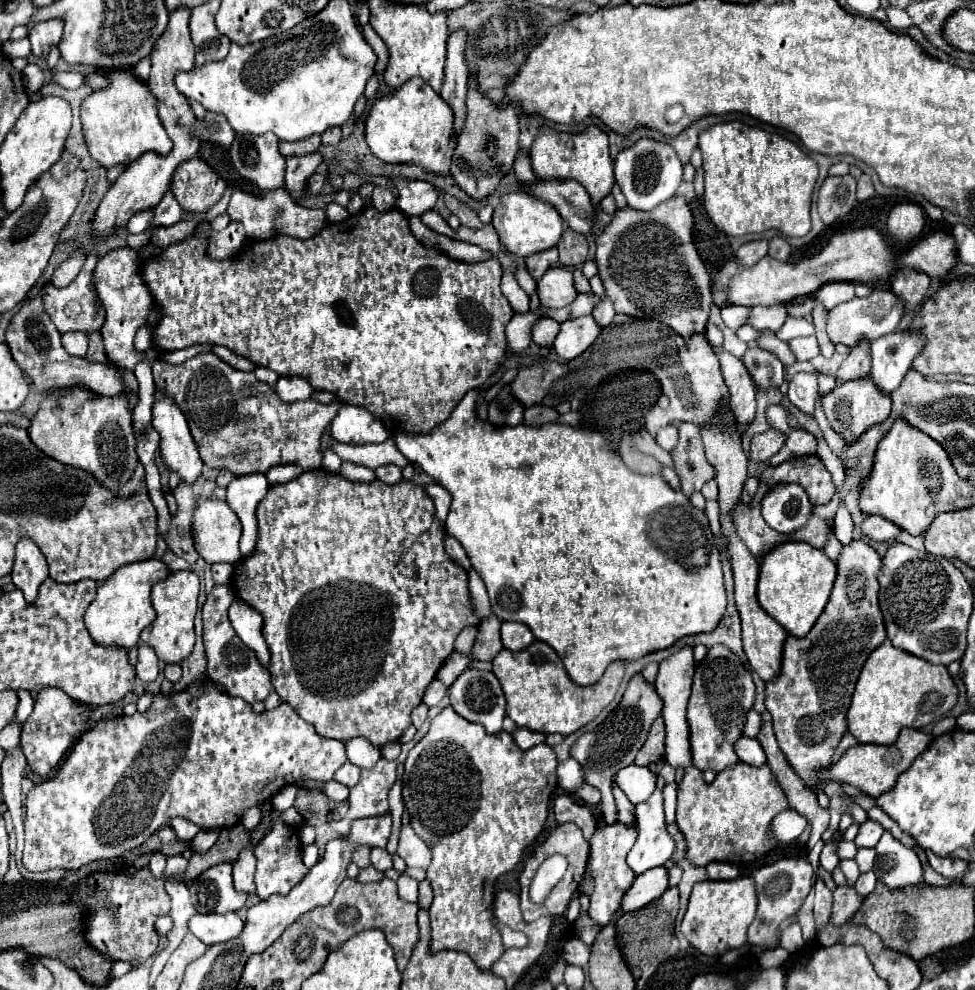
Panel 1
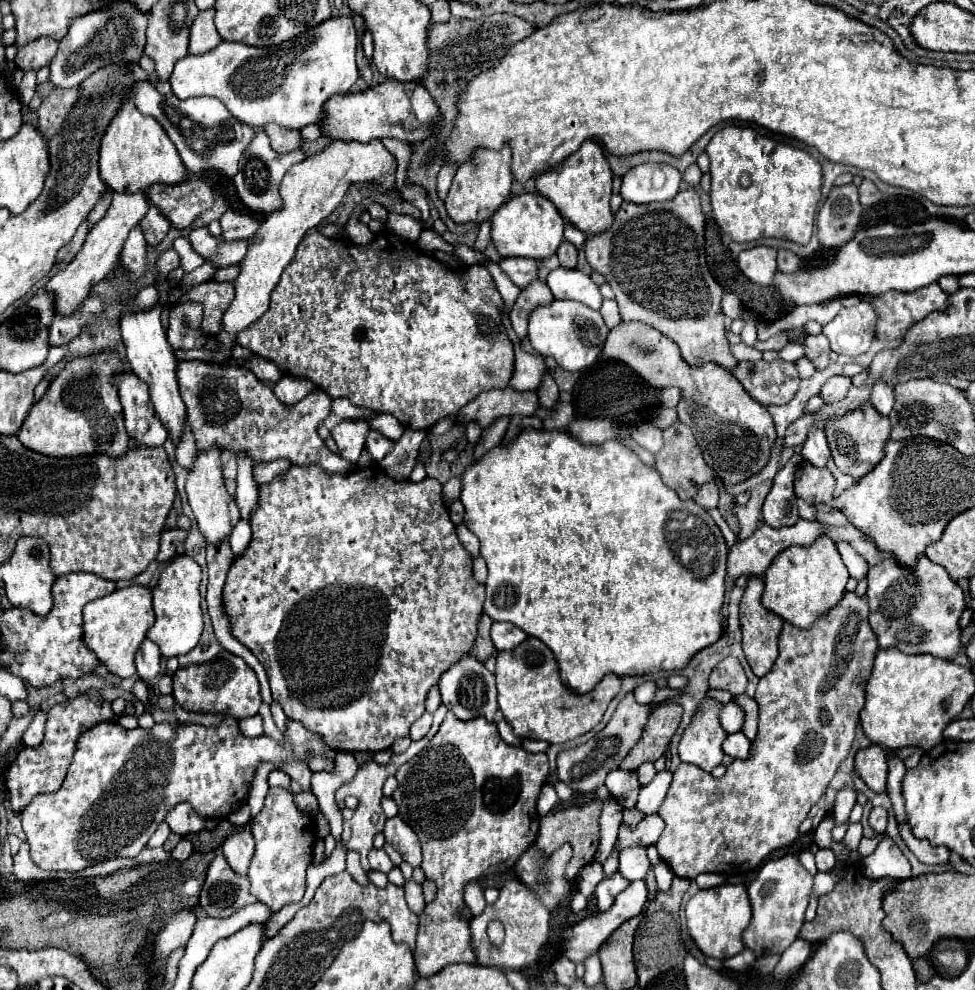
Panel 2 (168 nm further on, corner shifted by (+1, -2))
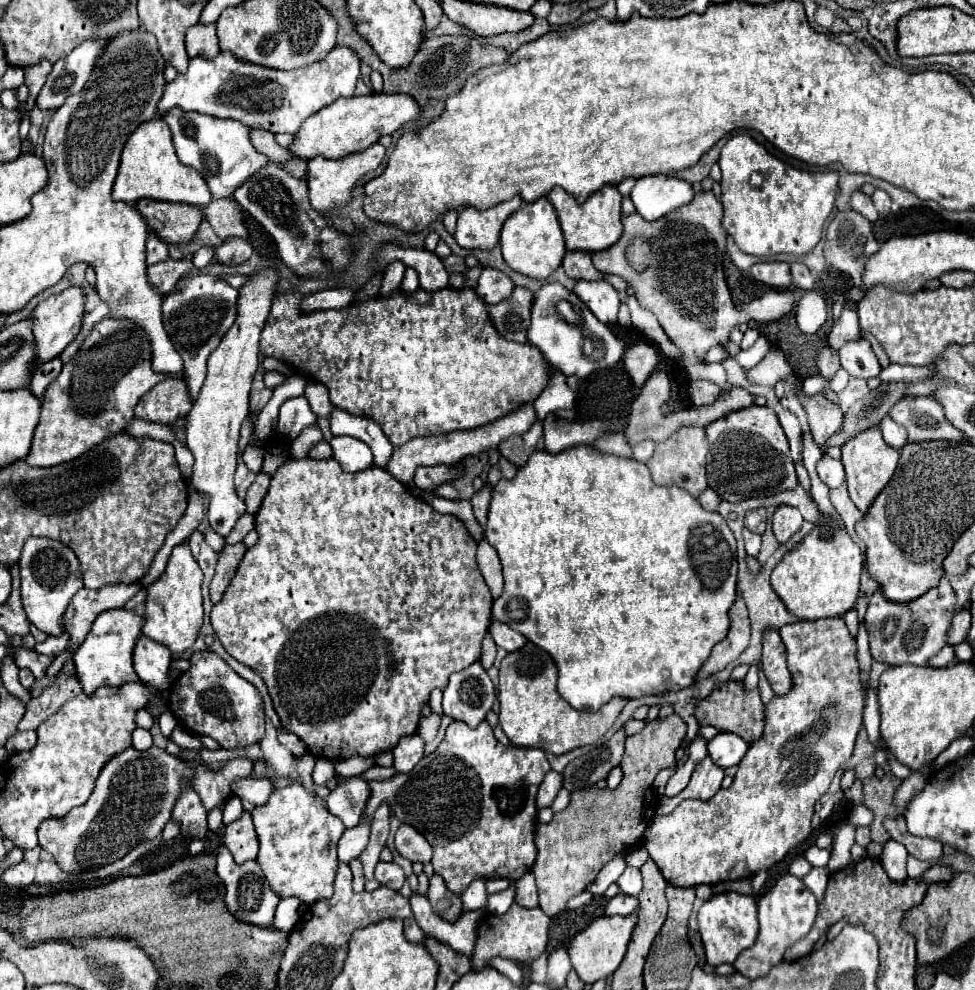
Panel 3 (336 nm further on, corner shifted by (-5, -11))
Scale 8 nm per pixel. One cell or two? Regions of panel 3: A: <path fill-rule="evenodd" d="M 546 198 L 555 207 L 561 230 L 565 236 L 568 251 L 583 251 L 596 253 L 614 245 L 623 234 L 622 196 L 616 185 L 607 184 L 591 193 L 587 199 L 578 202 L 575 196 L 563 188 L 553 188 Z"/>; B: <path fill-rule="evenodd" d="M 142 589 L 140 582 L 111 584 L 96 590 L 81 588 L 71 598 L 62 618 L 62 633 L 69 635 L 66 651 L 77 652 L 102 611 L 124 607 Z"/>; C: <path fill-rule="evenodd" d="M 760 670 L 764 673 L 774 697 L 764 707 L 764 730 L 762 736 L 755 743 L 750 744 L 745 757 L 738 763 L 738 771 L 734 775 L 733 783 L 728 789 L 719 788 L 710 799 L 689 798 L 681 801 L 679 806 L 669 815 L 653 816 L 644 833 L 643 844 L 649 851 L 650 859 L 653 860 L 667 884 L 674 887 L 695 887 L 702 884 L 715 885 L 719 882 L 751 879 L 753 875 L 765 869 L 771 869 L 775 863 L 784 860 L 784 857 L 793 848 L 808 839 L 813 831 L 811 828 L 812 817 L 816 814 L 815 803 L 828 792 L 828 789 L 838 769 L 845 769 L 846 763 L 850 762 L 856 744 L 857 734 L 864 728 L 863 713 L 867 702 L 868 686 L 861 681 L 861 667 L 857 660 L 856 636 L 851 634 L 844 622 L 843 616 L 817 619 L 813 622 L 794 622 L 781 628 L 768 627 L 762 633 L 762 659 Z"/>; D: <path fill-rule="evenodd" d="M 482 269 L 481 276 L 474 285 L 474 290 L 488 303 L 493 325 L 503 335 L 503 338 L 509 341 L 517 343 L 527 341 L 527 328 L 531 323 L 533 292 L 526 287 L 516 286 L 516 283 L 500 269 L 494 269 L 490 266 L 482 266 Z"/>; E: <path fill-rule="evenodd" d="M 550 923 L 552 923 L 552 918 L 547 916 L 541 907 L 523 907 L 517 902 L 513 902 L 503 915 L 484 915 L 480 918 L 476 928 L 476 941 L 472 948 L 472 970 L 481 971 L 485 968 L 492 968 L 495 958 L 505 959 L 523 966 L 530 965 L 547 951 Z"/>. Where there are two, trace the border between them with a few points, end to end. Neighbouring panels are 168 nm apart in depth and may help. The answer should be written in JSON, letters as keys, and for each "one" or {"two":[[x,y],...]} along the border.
{"A":"one","B":"one","C":{"two":[[778,628],[779,637],[785,648],[790,686],[784,694],[775,695]]},"D":{"two":[[516,286],[508,298],[488,305]]},"E":"one"}

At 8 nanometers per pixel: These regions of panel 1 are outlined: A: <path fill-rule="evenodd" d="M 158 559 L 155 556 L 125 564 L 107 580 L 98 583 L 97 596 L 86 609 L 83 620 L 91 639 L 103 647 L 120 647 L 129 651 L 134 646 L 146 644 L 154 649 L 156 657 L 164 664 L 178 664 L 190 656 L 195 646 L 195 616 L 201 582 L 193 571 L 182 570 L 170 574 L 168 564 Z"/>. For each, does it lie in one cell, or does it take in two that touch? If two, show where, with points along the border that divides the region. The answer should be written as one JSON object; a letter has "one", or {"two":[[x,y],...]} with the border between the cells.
{"A":{"two":[[169,573],[150,590],[155,618],[140,632],[139,644]]}}

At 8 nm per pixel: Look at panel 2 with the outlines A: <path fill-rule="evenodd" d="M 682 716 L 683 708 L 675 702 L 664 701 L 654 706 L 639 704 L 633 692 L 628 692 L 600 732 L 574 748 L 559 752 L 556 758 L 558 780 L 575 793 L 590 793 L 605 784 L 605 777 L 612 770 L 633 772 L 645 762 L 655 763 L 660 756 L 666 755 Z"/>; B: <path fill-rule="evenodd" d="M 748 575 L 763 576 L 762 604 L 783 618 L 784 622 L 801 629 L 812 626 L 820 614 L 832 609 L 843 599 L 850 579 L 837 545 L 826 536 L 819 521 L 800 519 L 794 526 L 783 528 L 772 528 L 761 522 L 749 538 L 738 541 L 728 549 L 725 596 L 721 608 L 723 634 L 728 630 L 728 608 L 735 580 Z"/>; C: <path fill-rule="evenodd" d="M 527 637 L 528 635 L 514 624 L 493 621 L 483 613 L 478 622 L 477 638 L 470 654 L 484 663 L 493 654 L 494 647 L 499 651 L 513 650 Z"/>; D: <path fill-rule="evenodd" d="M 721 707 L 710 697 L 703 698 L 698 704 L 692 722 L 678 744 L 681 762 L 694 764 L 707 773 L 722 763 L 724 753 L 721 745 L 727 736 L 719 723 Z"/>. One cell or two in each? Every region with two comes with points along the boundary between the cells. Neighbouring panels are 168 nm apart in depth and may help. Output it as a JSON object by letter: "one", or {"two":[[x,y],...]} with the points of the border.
{"A":{"two":[[653,706],[640,736],[620,761],[619,768]]},"B":{"two":[[824,533],[806,546],[794,544],[785,547],[773,559],[763,575]]},"C":{"two":[[493,621],[490,625],[489,634],[494,646]]},"D":"one"}

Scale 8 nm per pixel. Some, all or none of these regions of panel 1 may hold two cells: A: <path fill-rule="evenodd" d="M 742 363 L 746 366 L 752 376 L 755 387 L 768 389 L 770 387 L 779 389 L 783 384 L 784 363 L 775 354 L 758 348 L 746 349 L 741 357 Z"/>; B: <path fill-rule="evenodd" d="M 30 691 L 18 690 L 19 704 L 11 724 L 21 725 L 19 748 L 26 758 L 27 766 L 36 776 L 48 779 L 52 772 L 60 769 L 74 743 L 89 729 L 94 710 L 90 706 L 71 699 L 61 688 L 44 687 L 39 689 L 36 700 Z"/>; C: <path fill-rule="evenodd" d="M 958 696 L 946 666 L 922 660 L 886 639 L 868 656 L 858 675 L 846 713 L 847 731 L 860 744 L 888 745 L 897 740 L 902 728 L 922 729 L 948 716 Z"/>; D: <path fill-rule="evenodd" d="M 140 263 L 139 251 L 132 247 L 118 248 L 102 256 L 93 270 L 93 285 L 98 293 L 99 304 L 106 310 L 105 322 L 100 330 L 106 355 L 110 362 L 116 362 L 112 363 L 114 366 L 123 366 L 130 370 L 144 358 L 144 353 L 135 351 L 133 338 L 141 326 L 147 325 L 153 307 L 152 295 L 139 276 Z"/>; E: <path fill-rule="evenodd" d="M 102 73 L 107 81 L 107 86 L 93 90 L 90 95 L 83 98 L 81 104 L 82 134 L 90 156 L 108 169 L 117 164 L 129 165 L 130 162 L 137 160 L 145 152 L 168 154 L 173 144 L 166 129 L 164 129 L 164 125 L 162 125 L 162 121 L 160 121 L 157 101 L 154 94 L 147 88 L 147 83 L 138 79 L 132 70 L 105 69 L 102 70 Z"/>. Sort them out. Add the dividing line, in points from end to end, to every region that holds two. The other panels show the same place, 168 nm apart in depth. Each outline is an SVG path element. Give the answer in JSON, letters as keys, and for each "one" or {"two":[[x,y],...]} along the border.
{"A":"one","B":{"two":[[35,700],[31,712],[23,722],[23,725]]},"C":"one","D":"one","E":"one"}

